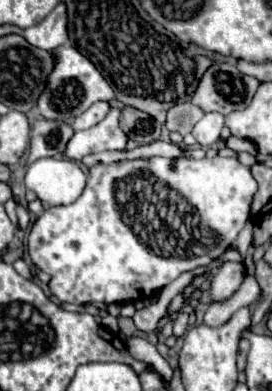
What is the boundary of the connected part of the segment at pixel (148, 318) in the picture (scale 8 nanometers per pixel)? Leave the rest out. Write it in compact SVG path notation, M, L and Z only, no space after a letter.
M205 265L205 267L199 267L199 269L193 269L193 271L187 271L183 273L177 281L173 281L171 285L163 287L161 289L161 297L155 301L155 303L149 303L147 307L143 309L137 309L135 315L133 315L133 321L137 325L137 329L145 331L145 333L151 333L157 329L157 323L167 315L167 307L171 303L171 299L181 293L195 277L203 275L203 273L209 273L213 269L213 265Z

